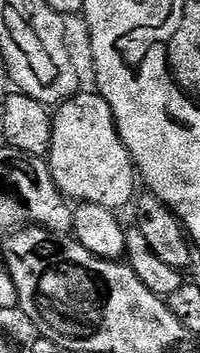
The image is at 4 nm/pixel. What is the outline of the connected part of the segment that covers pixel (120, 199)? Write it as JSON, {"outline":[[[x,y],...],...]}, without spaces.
{"outline":[[[97,91],[81,92],[63,100],[57,105],[52,119],[52,142],[48,165],[50,176],[55,182],[55,186],[62,192],[67,201],[78,204],[95,204],[104,208],[122,210],[126,203],[133,201],[136,196],[134,192],[134,180],[136,184],[136,169],[134,160],[130,157],[130,152],[124,146],[118,127],[114,121],[112,110],[108,102]]]}

